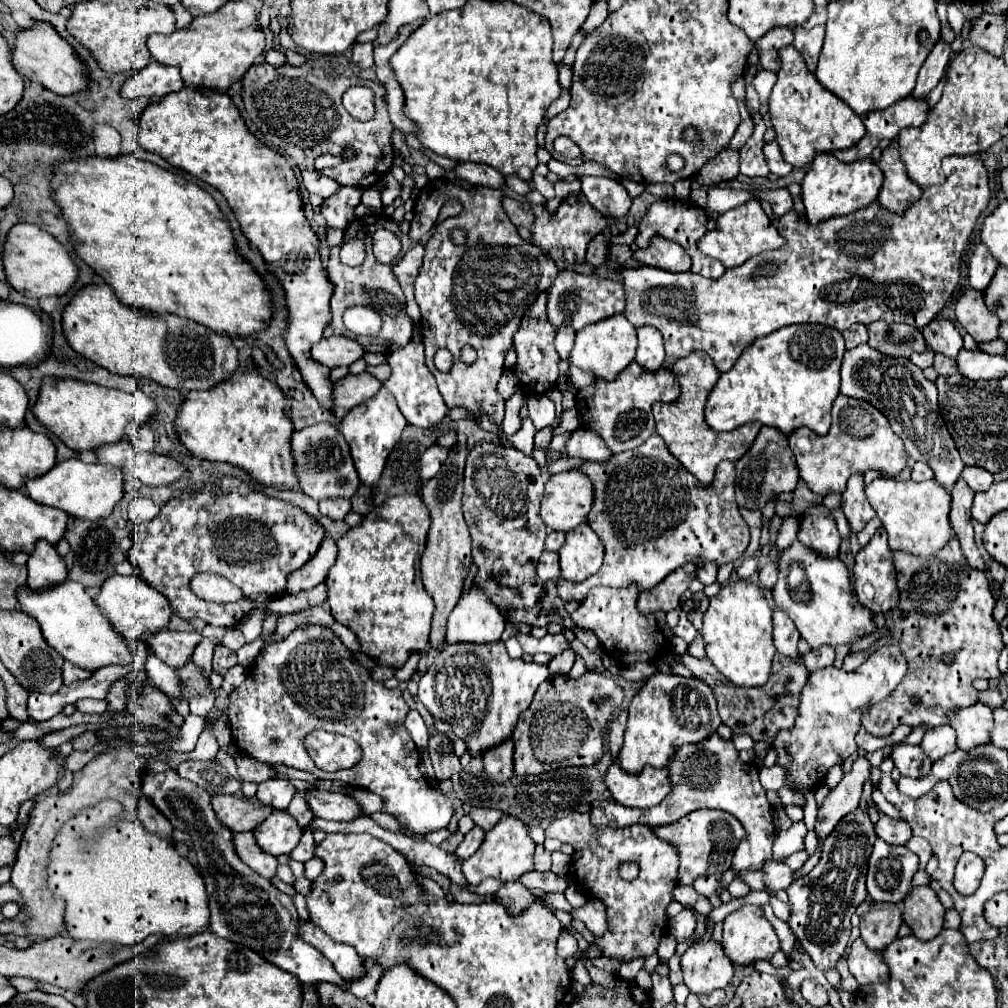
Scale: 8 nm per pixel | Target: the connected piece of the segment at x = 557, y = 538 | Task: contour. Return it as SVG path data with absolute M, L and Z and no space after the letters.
M550 532L548 538L546 538L546 550L552 550L552 552L558 552L564 544L564 532Z

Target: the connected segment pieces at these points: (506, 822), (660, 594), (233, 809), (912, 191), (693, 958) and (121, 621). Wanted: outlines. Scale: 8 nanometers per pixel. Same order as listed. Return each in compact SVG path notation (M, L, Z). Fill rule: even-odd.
M508 816L502 818L490 832L486 832L482 846L468 860L462 862L462 874L468 884L478 886L484 878L496 878L502 882L520 880L524 872L534 870L534 842L528 836L528 828L522 820Z
M678 568L676 572L672 572L672 576L664 578L664 584L656 586L652 592L640 594L638 598L640 614L648 616L654 612L670 612L678 608L680 596L688 590L692 580L694 580L694 574L686 574L684 568Z
M232 794L212 796L210 804L218 820L232 832L254 830L260 822L264 822L272 814L270 806L264 806L260 802L248 802Z
M892 140L892 144L882 150L882 158L878 160L878 168L884 174L884 184L878 194L878 204L882 208L886 208L888 212L904 214L904 210L908 206L912 206L914 202L920 200L922 188L906 176L904 164L900 162L896 140Z
M698 940L682 956L684 984L694 994L726 988L734 976L734 966L716 940Z
M120 574L108 576L108 580L104 580L100 590L94 590L94 600L100 612L108 616L112 628L116 628L120 636L132 638L132 640L144 640L154 632L166 630L170 616L172 616L172 610L168 608L168 600L164 600L164 596L156 592L156 588L152 588L150 584L144 584L144 580L134 574L132 576L120 576Z

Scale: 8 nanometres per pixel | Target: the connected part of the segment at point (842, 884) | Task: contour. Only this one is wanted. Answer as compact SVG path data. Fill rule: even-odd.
M864 810L850 812L834 828L834 834L826 838L826 842L844 842L844 852L824 846L820 862L812 868L812 872L804 880L800 878L794 880L786 890L792 902L792 916L788 918L788 926L800 940L802 948L810 954L816 968L822 972L832 970L836 962L842 958L850 938L850 918L856 912L856 906L866 900L868 894L866 870L868 870L868 856L874 840L876 840L876 832L872 828L870 816Z

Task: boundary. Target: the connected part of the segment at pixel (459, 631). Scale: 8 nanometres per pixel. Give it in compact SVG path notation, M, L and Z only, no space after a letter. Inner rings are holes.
M474 588L464 594L456 608L448 618L446 628L446 646L460 642L476 642L488 644L500 640L500 632L504 632L506 618L500 616L500 610L494 604L484 600L480 588Z

